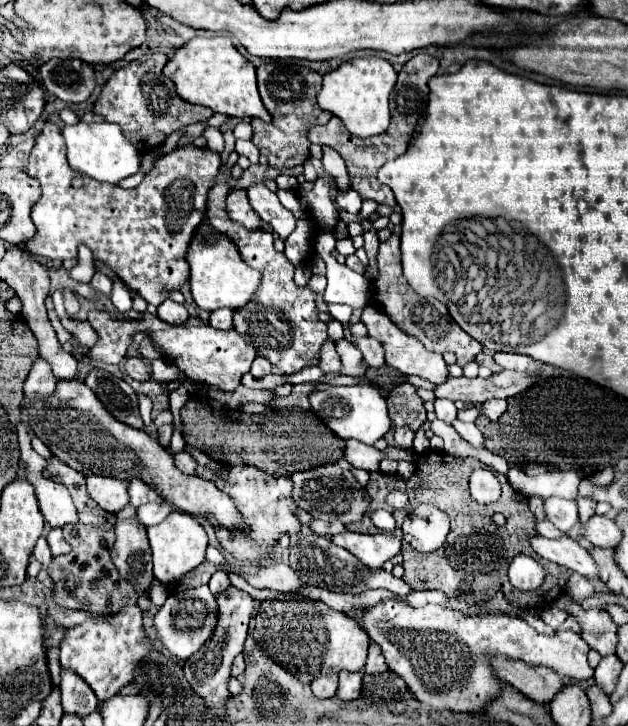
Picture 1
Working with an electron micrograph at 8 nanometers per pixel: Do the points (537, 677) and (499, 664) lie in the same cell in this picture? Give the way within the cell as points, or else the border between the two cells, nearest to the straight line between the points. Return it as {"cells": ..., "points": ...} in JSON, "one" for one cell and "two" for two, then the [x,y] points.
{"cells":"one","points":[[518,674]]}

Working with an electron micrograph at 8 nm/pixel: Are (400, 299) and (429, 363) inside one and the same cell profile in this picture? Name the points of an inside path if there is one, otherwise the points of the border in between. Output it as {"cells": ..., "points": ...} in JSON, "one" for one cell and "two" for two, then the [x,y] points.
{"cells":"two","points":[[375,305],[382,312],[385,312],[388,318],[395,322],[402,332],[418,338],[429,351],[443,354]]}

